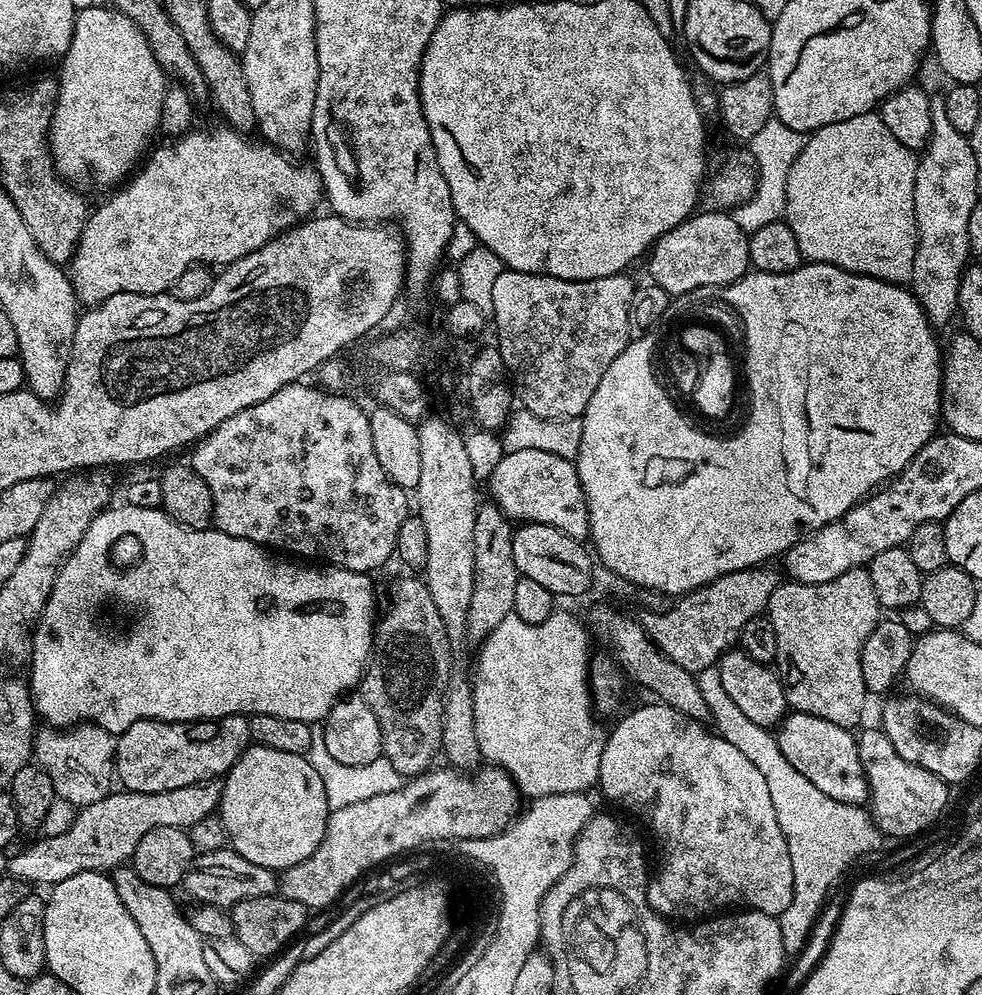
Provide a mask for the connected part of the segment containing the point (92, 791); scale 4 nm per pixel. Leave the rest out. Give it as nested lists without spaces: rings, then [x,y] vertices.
[[[81,722],[70,729],[44,726],[33,739],[33,757],[50,774],[57,797],[75,804],[77,809],[102,802],[108,796],[108,784],[113,783],[114,776],[108,773],[108,756],[104,752],[115,756],[116,736],[91,722]]]

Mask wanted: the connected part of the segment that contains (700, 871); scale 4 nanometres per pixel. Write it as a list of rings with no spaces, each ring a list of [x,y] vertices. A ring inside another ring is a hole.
[[[653,703],[644,704],[629,714],[628,740],[605,739],[598,781],[599,791],[604,791],[605,798],[641,816],[660,843],[660,865],[657,868],[655,865],[648,882],[650,906],[659,916],[676,922],[696,922],[721,910],[751,910],[780,917],[786,906],[790,906],[790,898],[794,898],[794,870],[790,866],[790,850],[782,826],[778,826],[778,814],[774,814],[774,802],[770,802],[766,778],[762,778],[746,754],[730,746],[719,734],[709,731],[702,736],[698,732],[700,722],[676,712],[669,705]],[[670,728],[674,736],[668,736]],[[672,750],[692,752],[686,758],[690,760],[688,768],[684,768],[686,774],[672,774],[676,772],[676,768],[670,768],[672,756],[668,756],[668,752]],[[696,770],[704,772],[706,786],[692,786],[694,780],[690,778],[696,776],[692,774]]]

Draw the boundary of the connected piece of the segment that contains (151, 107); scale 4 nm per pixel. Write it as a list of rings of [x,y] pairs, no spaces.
[[[97,6],[77,12],[74,38],[60,66],[60,93],[52,110],[52,126],[48,132],[56,170],[65,181],[80,182],[76,180],[86,179],[89,168],[98,183],[119,185],[145,159],[153,143],[152,135],[157,135],[162,98],[166,91],[166,73],[154,58],[150,42],[142,30],[138,30],[126,14],[111,6]]]

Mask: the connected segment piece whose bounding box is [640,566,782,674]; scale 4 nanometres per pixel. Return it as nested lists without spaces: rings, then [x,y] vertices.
[[[772,566],[727,572],[722,578],[679,597],[673,603],[676,604],[673,608],[662,613],[646,613],[641,616],[640,623],[665,656],[686,671],[699,674],[702,670],[713,667],[739,641],[746,622],[767,609],[770,594],[774,594],[774,590],[782,582],[781,573],[768,567]]]

